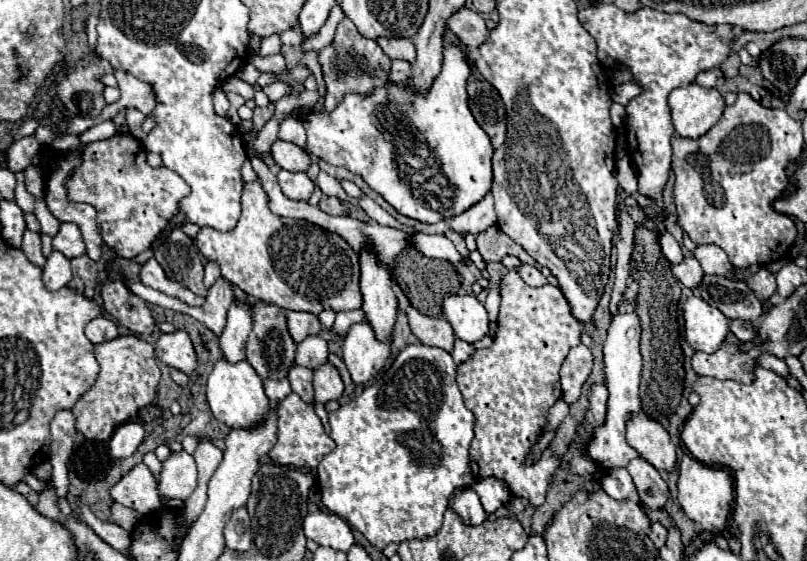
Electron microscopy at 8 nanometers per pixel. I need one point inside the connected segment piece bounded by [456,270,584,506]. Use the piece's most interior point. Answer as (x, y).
(509, 387)

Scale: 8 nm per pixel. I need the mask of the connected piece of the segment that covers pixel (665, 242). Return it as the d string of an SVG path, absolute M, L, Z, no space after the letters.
M662 232L660 234L660 246L662 246L662 252L666 254L666 258L672 264L680 264L680 260L684 260L684 254L682 254L680 244L668 232Z

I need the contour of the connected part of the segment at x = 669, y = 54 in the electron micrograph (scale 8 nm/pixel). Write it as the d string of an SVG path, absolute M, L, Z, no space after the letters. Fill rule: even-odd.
M616 4L588 6L588 8L580 10L578 16L580 16L580 22L584 24L584 28L592 34L592 38L598 44L598 60L604 66L628 70L632 74L634 82L642 88L642 92L626 104L628 154L630 154L634 166L638 168L638 192L650 200L656 200L662 196L662 190L664 190L664 184L666 184L668 172L670 172L670 158L672 158L670 140L674 136L674 126L672 126L672 116L670 116L670 106L668 106L668 94L678 86L692 84L700 72L718 68L728 58L732 42L734 42L732 26L730 24L706 26L704 22L692 20L684 14L666 14L666 12L656 12L654 8L650 10L644 6L640 6L636 12L624 12Z

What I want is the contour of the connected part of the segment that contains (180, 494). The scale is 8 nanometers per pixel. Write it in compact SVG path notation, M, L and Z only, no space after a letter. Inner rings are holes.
M174 452L162 464L162 476L158 490L164 498L182 498L186 500L198 484L198 468L194 456L188 452Z

